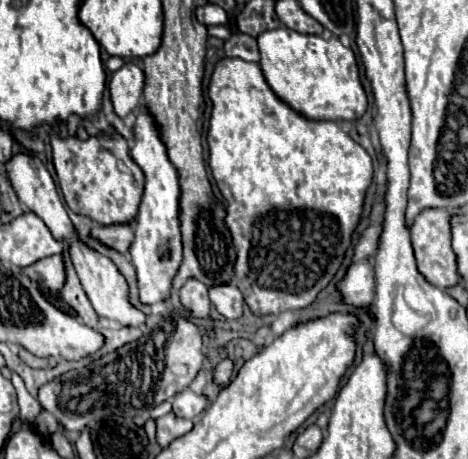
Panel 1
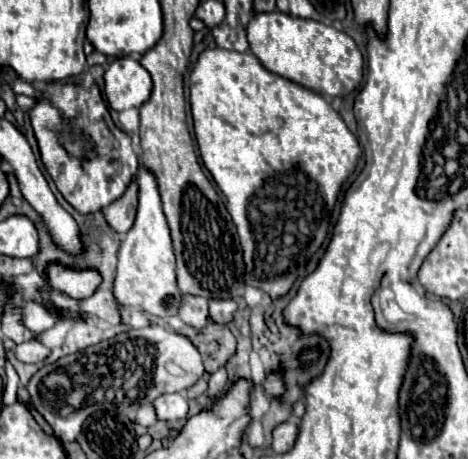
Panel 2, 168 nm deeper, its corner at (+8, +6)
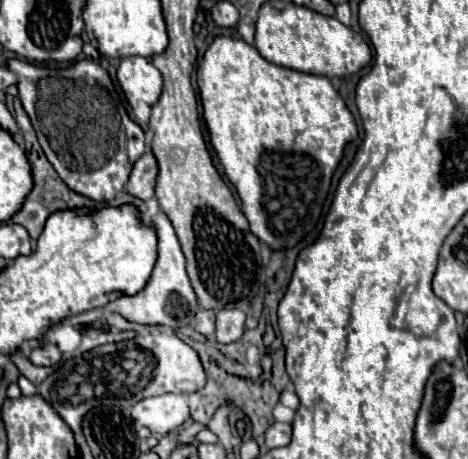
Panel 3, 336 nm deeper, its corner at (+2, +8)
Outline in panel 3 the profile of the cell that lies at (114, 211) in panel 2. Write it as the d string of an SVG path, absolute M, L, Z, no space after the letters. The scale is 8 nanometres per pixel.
M146 152L136 160L126 190L140 200L150 200L154 196L156 176L158 176L158 162L152 152Z

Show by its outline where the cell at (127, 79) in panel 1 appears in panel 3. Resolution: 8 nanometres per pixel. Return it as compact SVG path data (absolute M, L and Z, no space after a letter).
M130 56L120 62L118 82L130 106L138 106L138 102L152 106L162 92L162 74L152 60L144 56Z

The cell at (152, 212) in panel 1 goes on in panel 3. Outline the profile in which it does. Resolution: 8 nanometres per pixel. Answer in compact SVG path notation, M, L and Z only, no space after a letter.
M156 214L150 218L150 224L156 226L158 232L158 262L154 266L154 272L142 292L136 296L120 296L112 300L106 310L116 312L128 322L146 324L146 326L170 326L170 328L184 328L194 320L194 312L198 312L196 294L190 286L188 274L186 274L186 260L180 248L180 242L174 234L174 228L166 214Z

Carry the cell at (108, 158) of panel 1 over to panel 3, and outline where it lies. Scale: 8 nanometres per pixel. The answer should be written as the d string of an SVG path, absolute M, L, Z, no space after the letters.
M10 58L10 60L6 60L6 64L18 78L18 84L16 84L18 98L38 134L38 140L40 140L40 146L42 146L46 158L50 160L50 164L54 166L58 176L74 192L84 194L84 196L92 198L94 202L114 200L116 194L124 190L134 162L144 152L144 132L128 116L110 74L98 62L94 62L90 58L74 62L68 68L40 66L40 64L20 60L20 58Z

